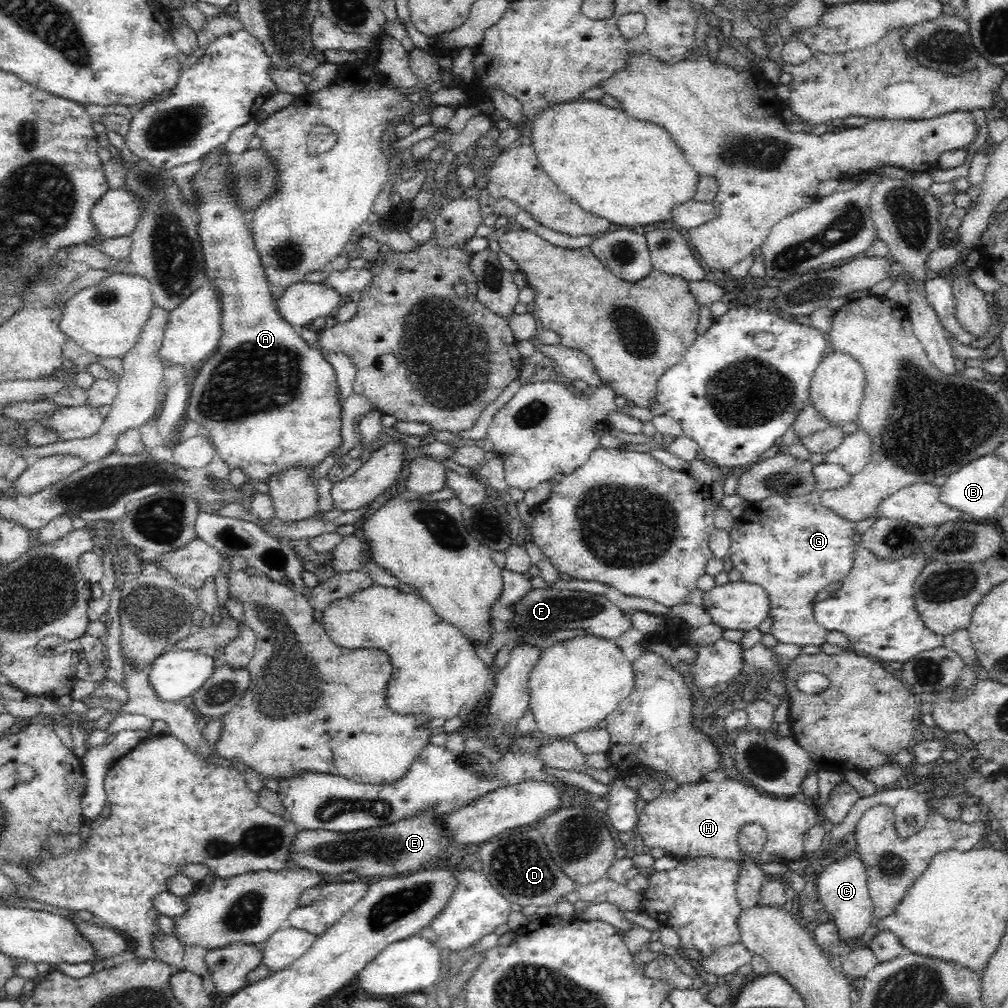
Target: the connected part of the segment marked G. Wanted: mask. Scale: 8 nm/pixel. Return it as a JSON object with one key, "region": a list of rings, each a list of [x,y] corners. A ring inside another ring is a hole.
{"region":[[[810,490],[800,496],[774,495],[762,500],[747,502],[739,518],[729,530],[731,548],[729,558],[732,567],[742,575],[742,582],[760,586],[768,596],[772,625],[770,632],[777,642],[821,646],[826,641],[827,630],[821,627],[813,615],[817,595],[830,584],[848,578],[854,566],[856,523],[837,515],[821,501],[822,491]]]}

